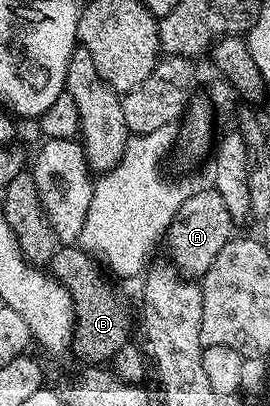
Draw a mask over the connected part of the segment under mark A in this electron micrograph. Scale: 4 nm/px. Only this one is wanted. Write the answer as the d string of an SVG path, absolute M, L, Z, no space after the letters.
M214 189L196 190L184 201L173 217L165 232L167 251L170 262L184 277L201 277L213 265L217 253L225 249L225 245L233 237L233 220L229 209L225 209L225 201L221 193Z

